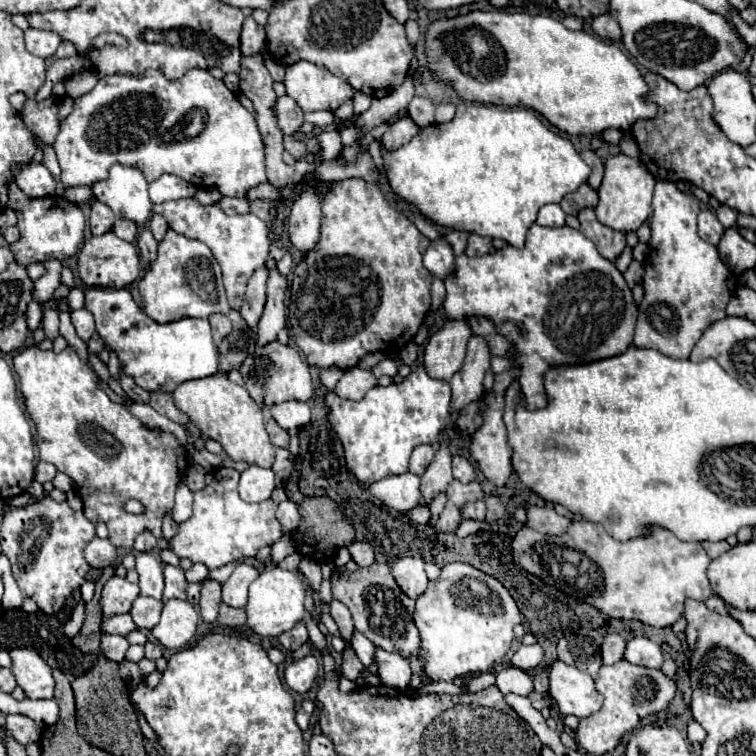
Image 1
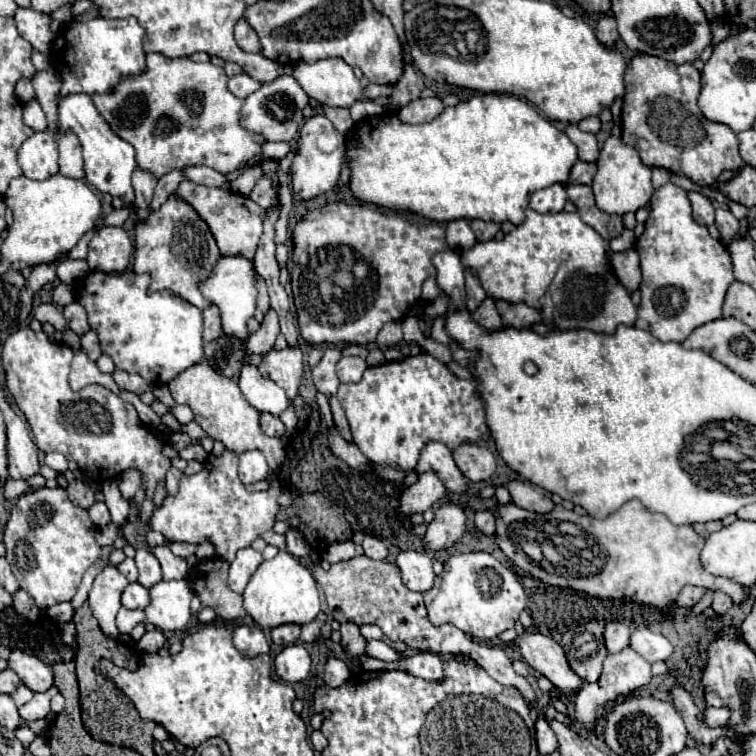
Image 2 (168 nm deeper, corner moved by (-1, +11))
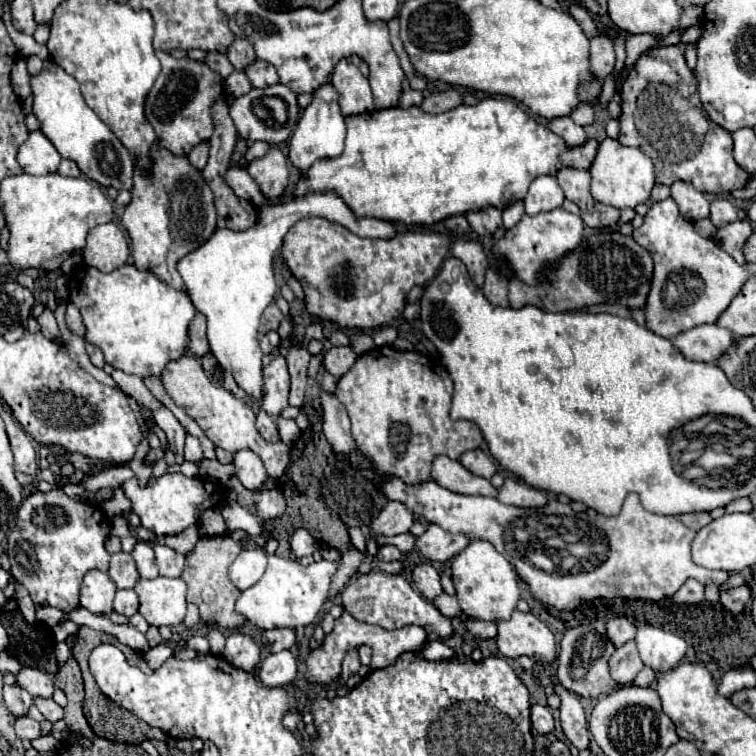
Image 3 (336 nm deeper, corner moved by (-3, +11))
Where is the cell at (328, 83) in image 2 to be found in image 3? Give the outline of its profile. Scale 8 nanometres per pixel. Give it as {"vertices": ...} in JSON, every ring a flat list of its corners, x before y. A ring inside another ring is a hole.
{"vertices":[[342,58,336,64,330,80,340,94,338,102,340,102,340,110,344,116,374,110,372,90,370,90,368,80,362,76,358,66,354,66,348,58]]}

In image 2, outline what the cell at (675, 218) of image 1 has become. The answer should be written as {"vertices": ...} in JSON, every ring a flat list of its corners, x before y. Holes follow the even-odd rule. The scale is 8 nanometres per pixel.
{"vertices":[[668,182,666,186,658,188,650,200,650,216,646,220,646,230,642,238,636,240,636,252,640,254,640,268,642,268,642,302,638,306,638,320,636,328,650,332,662,342,678,342,682,344,690,332,710,320,722,316,722,304,728,286,734,282,732,274,732,260,726,246,712,238,706,226,700,226,692,218,692,208,688,200,688,192]]}

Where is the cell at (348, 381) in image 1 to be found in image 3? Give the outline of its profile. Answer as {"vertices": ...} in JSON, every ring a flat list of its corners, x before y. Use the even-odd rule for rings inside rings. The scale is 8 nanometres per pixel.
{"vertices":[[332,346,326,354,324,354,324,368,330,372,330,374,334,374,336,378,340,378,342,374,346,374,350,368,352,368,352,364,356,362,356,354,354,354,354,350,350,348,350,346]]}

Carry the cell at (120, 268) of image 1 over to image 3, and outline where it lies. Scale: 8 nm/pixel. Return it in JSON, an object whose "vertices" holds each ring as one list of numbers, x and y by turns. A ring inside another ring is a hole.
{"vertices":[[114,222,102,224,88,232,86,248,82,250,82,258,88,266,98,268,100,272,112,272,126,264,130,254,126,234]]}

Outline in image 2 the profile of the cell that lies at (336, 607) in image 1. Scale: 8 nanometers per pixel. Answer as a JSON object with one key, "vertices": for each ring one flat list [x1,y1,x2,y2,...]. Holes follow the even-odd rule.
{"vertices":[[348,620,346,624,340,626,340,634,342,634,342,646,350,656,360,656,364,654,364,646,366,646,366,638,360,632,360,626,354,624,352,620]]}

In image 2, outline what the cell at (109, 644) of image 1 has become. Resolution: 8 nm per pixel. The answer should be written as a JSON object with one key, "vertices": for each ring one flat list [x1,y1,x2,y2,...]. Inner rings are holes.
{"vertices":[[106,566,96,576,94,586,88,594,92,614,96,616,102,632,112,640,118,640,122,636,116,626,116,614,122,608,120,596,126,586,128,586,128,578,124,574,120,574,120,570,116,566]]}

